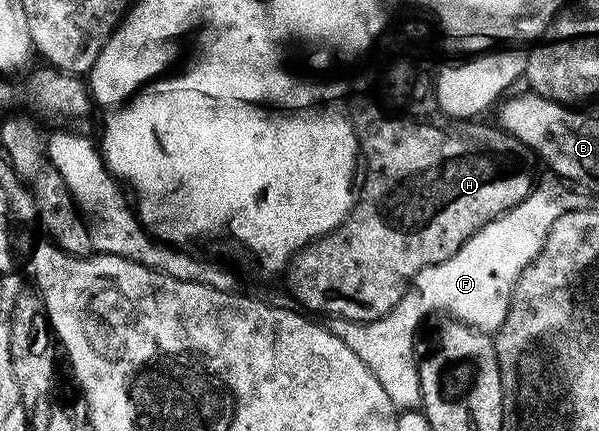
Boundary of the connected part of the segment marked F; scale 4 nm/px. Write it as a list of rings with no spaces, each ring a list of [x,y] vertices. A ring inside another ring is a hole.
[[[557,182],[554,188],[534,187],[527,199],[516,204],[509,212],[496,216],[491,222],[484,224],[451,258],[419,270],[419,274],[414,276],[406,287],[405,297],[383,318],[378,320],[333,318],[328,321],[329,332],[335,334],[339,342],[347,342],[348,348],[354,354],[359,354],[359,362],[363,362],[363,366],[367,366],[367,370],[371,370],[371,374],[379,378],[379,386],[387,390],[387,398],[391,398],[394,408],[413,410],[421,403],[421,387],[413,343],[419,340],[417,327],[424,322],[425,316],[431,315],[432,312],[445,311],[446,317],[459,320],[486,334],[496,334],[503,326],[509,313],[509,302],[519,282],[521,272],[527,270],[527,266],[543,250],[545,239],[555,218],[559,218],[568,209],[578,207],[579,200],[576,200],[571,193],[565,192],[564,187],[566,188],[566,185],[561,182]]]

